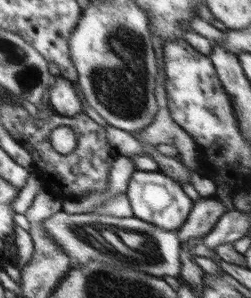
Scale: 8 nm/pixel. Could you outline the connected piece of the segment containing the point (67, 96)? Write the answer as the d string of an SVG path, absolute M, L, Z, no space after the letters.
M54 77L50 88L49 110L66 117L76 117L81 111L82 104L73 88L73 82L64 77Z

